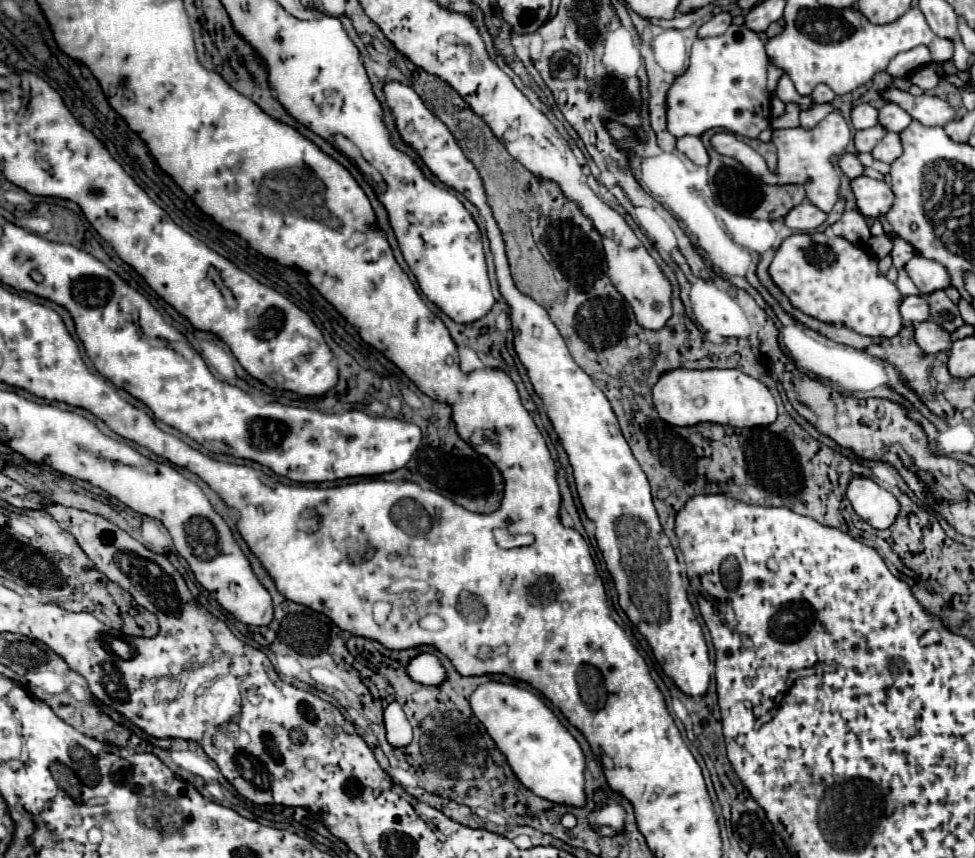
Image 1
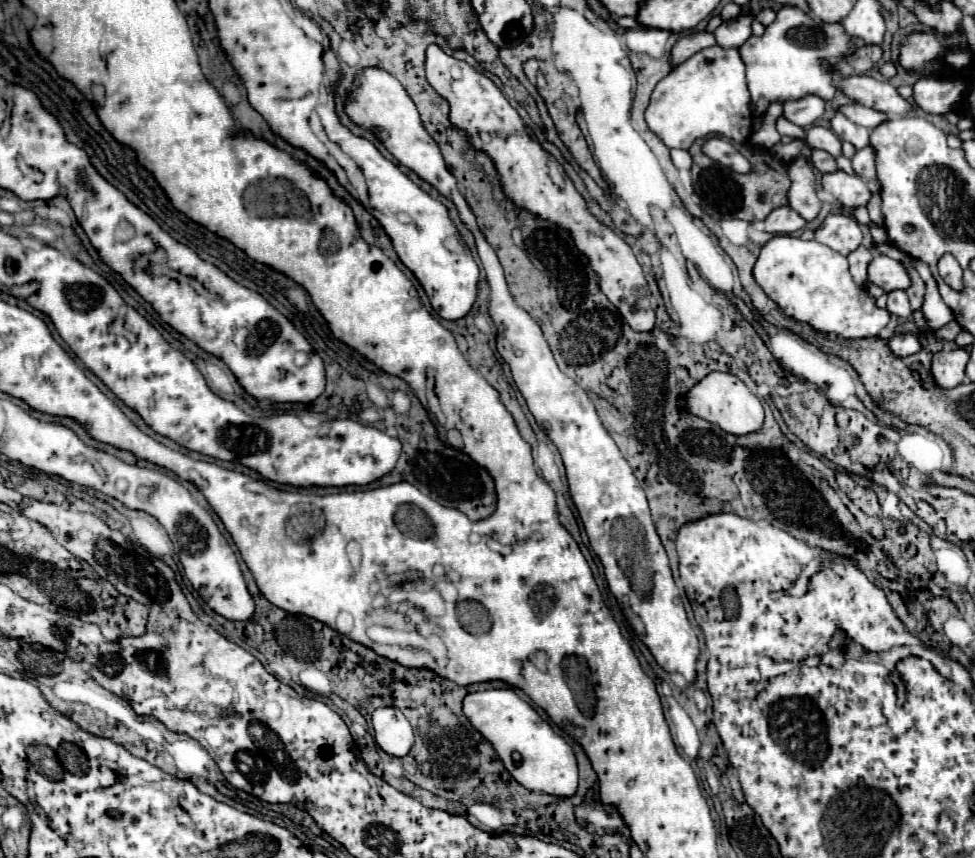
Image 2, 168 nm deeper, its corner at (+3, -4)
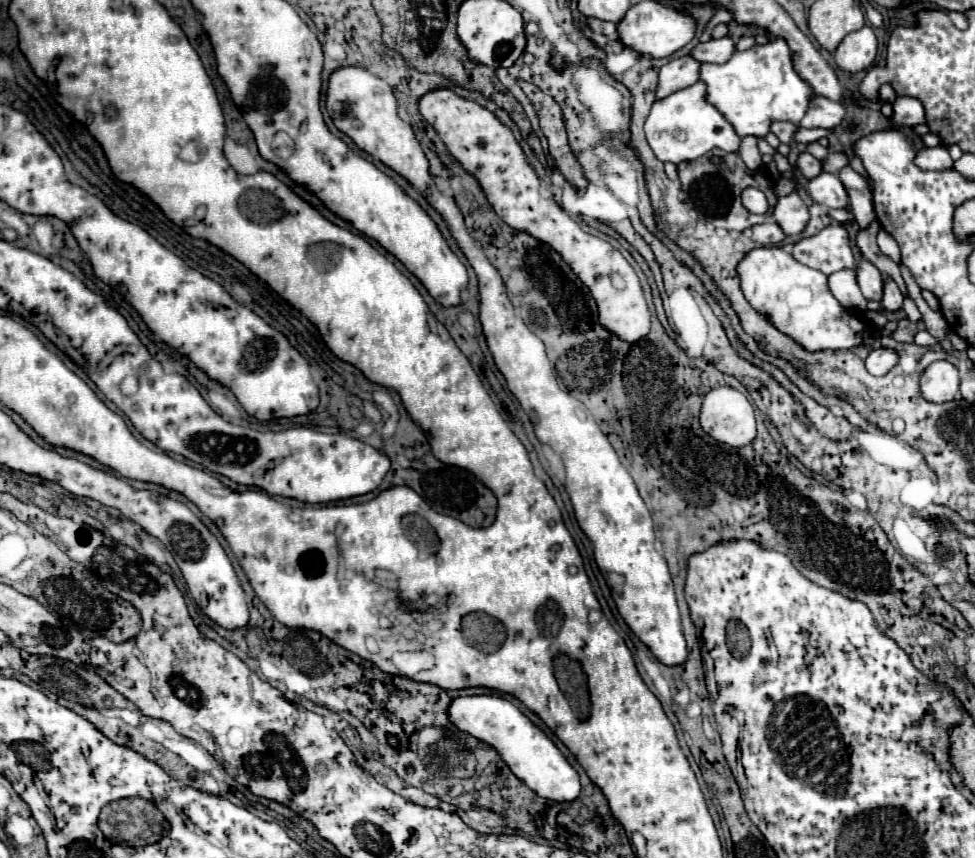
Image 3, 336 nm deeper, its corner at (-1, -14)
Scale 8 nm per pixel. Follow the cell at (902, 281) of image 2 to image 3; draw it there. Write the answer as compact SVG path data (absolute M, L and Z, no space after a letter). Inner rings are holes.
M859 259L855 263L855 275L859 289L867 301L881 301L883 297L883 273L867 259Z

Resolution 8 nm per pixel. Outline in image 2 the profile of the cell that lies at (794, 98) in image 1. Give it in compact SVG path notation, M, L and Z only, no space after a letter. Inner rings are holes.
M805 95L801 99L789 99L783 103L783 115L799 125L809 127L825 113L825 101L817 95Z

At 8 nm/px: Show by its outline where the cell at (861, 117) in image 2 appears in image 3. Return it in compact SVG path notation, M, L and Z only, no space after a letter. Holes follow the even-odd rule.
M813 95L809 109L799 125L807 129L833 129L843 121L845 121L845 109L841 103L821 95Z

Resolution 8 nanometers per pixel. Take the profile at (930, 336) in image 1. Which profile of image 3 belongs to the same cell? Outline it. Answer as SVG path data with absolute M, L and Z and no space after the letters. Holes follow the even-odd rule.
M875 349L865 359L865 369L871 375L885 375L899 361L897 353L891 349Z

